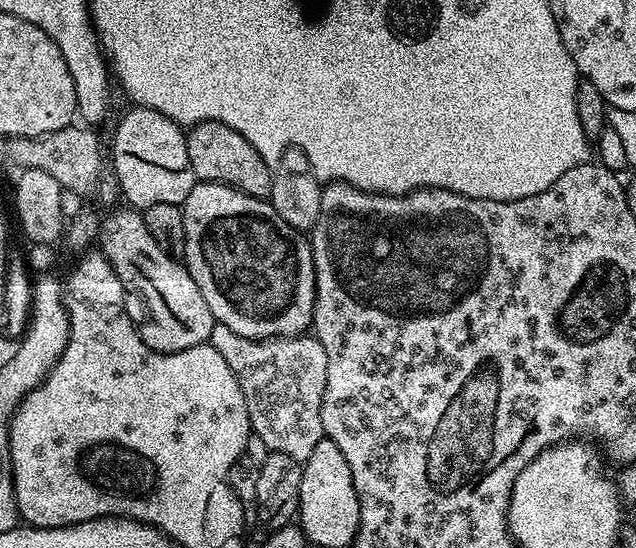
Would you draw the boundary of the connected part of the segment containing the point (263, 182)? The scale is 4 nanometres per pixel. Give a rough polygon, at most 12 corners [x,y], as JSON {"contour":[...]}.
{"contour":[[231,126],[185,132],[198,181],[268,197],[274,169]]}

